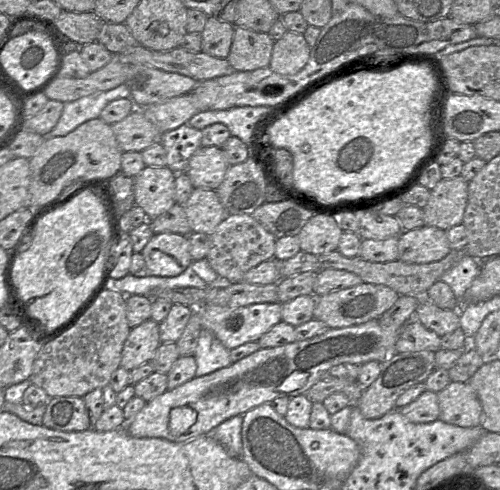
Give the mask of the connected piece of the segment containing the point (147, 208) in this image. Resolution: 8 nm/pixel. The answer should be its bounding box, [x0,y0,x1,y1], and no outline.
[134,166,176,220]

